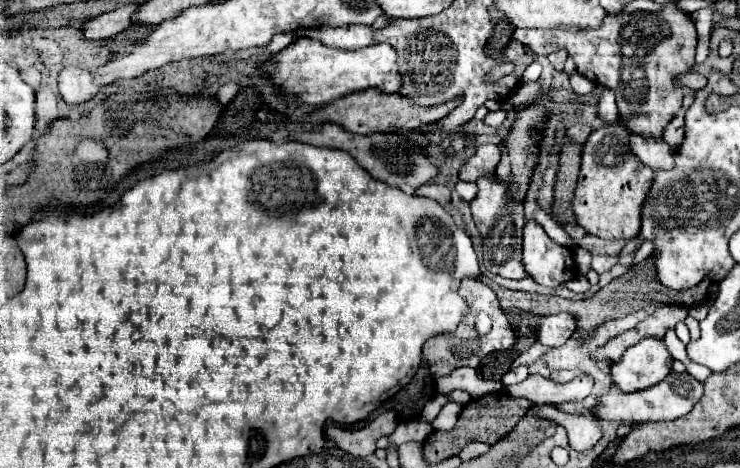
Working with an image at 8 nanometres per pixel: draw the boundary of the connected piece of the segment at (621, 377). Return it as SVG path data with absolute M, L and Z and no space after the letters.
M642 338L636 346L630 346L630 350L624 352L618 364L612 364L612 382L618 384L624 392L636 392L636 390L658 384L660 380L668 376L670 370L672 370L672 356L664 340L662 338Z

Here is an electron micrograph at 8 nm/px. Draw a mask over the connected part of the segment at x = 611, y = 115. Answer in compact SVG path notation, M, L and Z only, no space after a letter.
M602 88L600 100L598 100L598 114L600 118L604 118L606 122L618 122L618 108L614 102L614 92L608 88Z

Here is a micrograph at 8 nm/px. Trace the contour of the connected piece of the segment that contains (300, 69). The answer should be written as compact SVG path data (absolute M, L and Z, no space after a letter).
M298 38L282 52L274 54L262 68L274 80L276 86L294 94L304 104L324 106L352 92L362 92L366 88L380 88L384 92L398 92L402 88L398 74L398 52L390 44L374 44L360 50L330 48L320 40Z

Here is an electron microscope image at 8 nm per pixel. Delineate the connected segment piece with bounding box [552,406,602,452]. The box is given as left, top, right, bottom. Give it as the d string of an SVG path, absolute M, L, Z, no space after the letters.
M554 406L552 422L564 426L568 434L569 444L576 452L592 448L602 436L600 426L598 426L598 418L594 416L592 410L582 412L578 416L568 416L560 410L556 410L556 406Z

